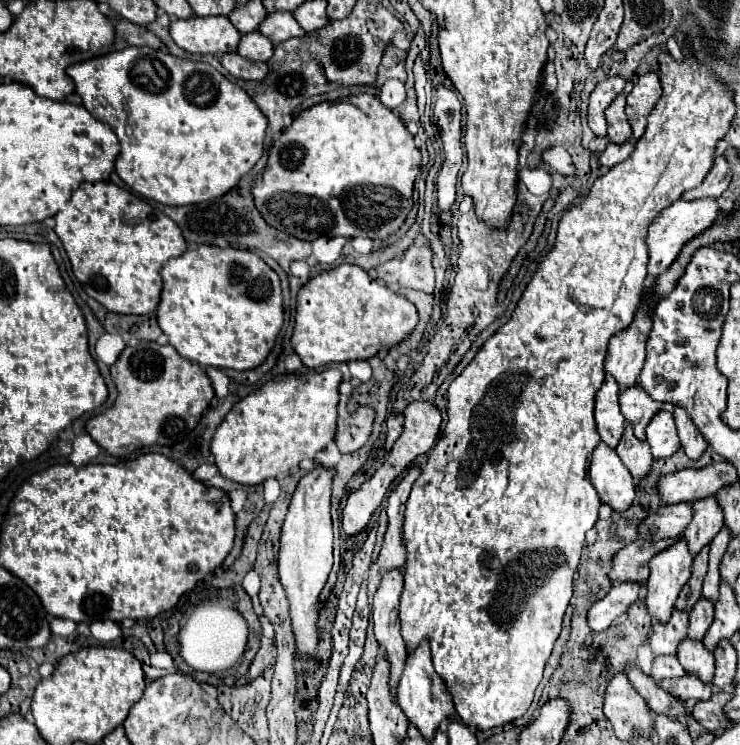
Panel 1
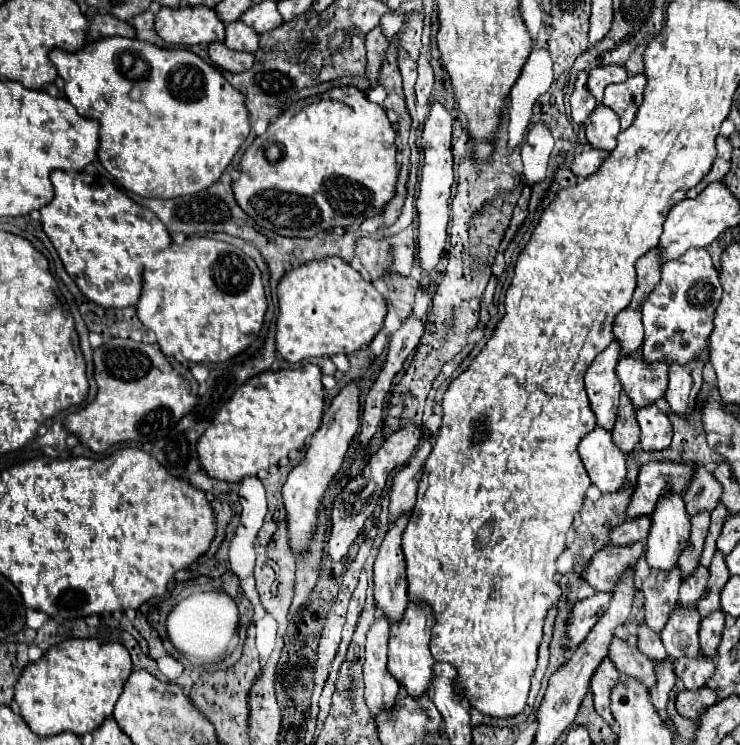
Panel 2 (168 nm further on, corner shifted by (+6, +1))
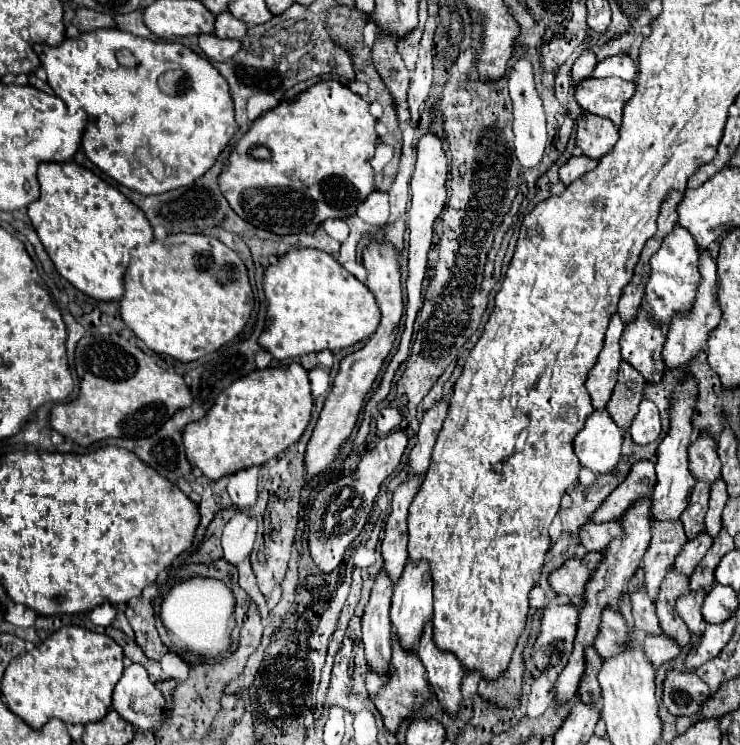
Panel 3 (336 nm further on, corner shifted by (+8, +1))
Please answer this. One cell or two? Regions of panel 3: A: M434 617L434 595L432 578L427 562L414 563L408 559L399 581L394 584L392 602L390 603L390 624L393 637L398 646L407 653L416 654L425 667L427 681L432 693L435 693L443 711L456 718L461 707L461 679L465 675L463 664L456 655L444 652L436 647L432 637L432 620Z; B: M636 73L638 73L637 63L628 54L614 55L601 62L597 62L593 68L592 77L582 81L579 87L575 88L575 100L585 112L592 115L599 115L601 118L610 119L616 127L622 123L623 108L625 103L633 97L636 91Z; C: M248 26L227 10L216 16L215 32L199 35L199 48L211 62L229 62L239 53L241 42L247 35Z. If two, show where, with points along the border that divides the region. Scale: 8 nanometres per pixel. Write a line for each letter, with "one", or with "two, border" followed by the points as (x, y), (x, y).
A: two, border (431, 622), (423, 629), (419, 645), (415, 650), (416, 653)
B: two, border (592, 77), (605, 78), (616, 76), (633, 81)
C: two, border (213, 34), (219, 38), (235, 38), (239, 40)

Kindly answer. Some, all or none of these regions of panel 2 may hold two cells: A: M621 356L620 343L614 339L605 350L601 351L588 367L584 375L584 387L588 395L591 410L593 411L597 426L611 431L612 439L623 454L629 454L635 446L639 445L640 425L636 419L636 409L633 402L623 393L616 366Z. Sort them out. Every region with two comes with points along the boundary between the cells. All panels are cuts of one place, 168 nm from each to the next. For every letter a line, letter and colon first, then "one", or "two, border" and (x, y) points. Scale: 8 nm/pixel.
A: two, border (622, 392), (619, 395), (616, 419), (612, 424), (612, 430)

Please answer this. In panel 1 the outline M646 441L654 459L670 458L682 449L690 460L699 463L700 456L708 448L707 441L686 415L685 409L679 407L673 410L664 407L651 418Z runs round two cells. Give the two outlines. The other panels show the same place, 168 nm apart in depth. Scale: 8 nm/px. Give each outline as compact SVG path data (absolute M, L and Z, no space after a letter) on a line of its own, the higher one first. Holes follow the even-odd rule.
M664 407L651 418L646 429L646 441L654 459L670 458L682 449L673 410Z
M674 408L673 417L676 422L678 436L681 441L682 451L690 460L700 462L700 456L703 456L705 450L707 450L707 441L703 439L701 432L697 430L693 421L686 415L685 409Z

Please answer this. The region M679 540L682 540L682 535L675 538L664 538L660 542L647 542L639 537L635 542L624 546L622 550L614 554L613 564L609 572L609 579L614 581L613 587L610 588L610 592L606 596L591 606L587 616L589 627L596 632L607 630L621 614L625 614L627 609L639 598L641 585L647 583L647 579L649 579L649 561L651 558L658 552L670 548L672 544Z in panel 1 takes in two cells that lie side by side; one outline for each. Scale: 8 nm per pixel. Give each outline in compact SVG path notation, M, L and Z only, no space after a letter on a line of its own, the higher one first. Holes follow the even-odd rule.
M682 535L664 538L660 542L647 542L639 537L614 554L609 579L618 583L647 583L651 558L679 540L682 540Z
M614 582L610 592L591 606L587 622L596 632L607 630L639 598L641 583Z

